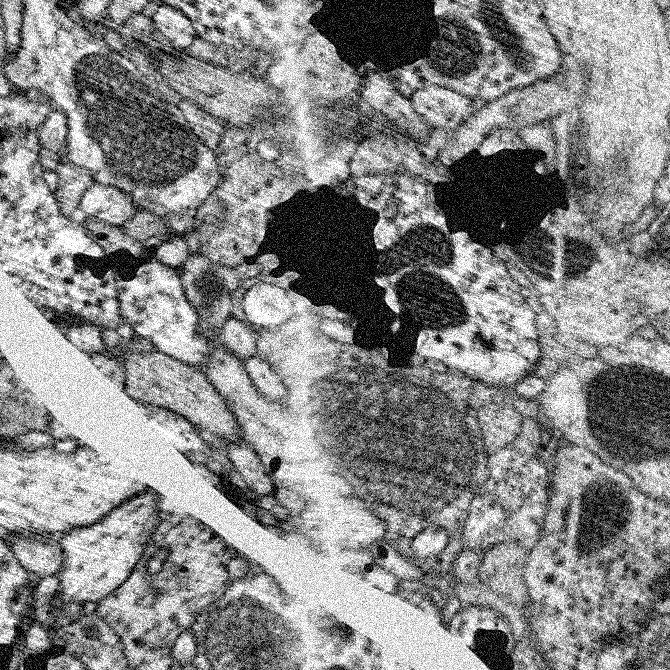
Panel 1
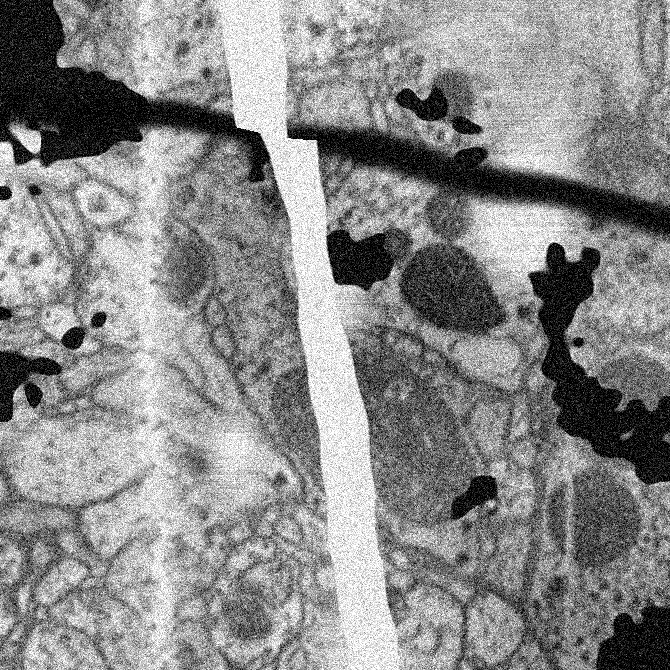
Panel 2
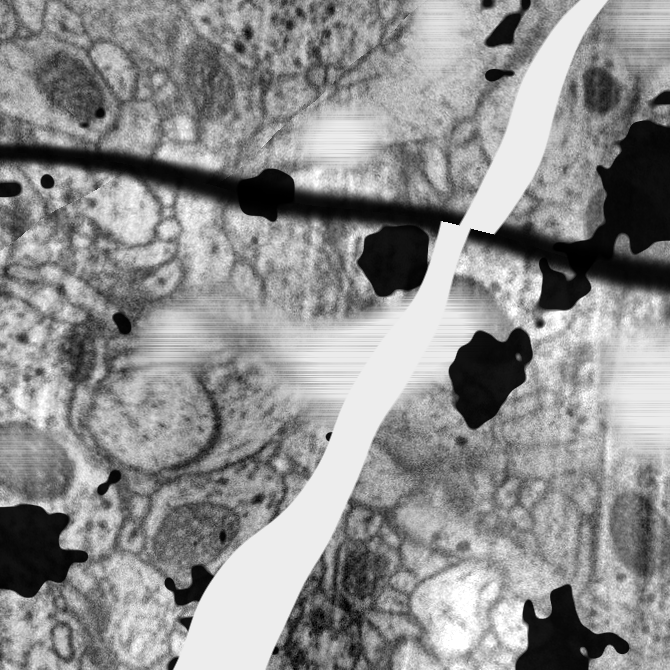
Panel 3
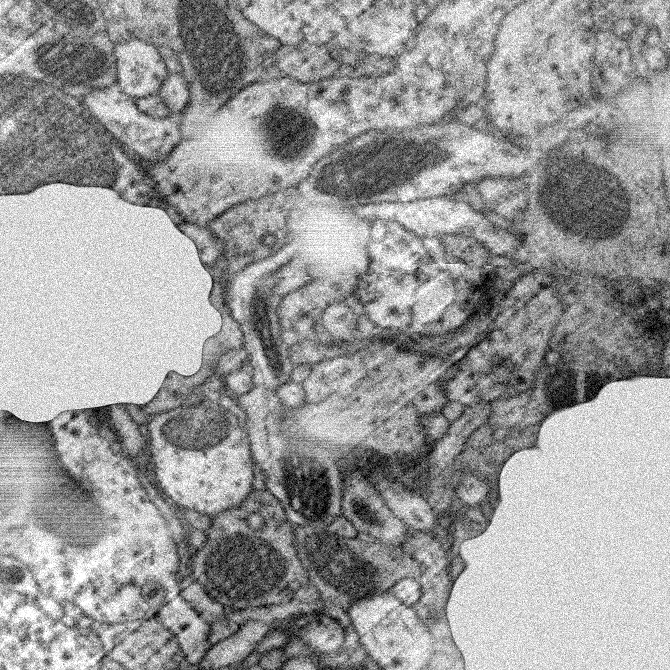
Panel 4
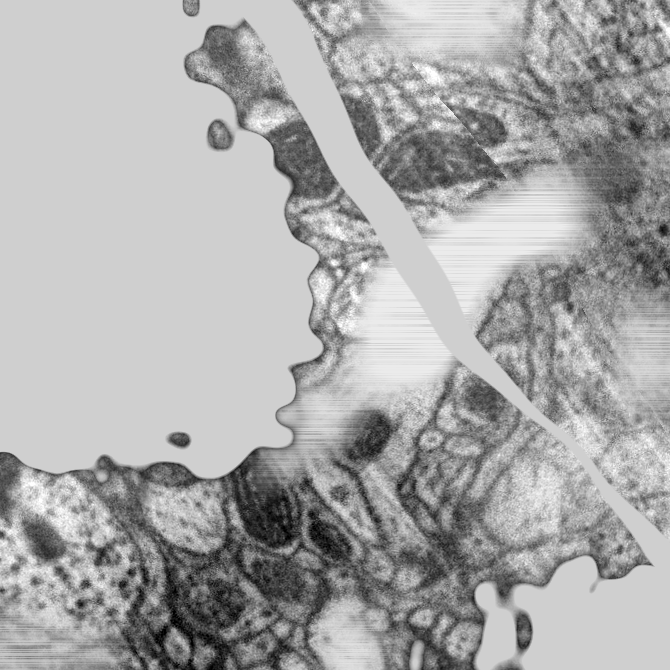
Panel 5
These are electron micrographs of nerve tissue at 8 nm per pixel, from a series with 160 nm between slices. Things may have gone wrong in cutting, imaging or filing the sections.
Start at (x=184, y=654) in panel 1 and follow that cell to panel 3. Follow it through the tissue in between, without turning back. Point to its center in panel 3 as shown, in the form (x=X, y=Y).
(x=321, y=656)

